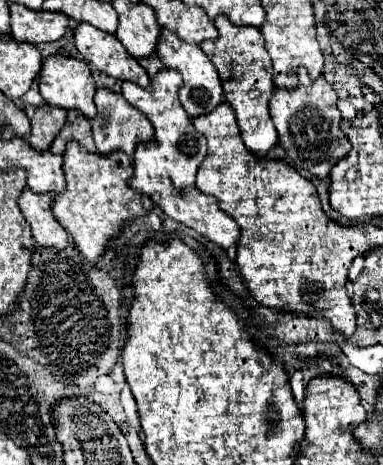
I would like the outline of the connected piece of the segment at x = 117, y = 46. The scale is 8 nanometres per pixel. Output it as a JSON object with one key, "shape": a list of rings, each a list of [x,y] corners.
{"shape":[[[82,22],[74,30],[74,44],[84,60],[94,64],[100,72],[116,80],[128,80],[142,88],[148,88],[150,78],[146,70],[126,52],[126,48],[114,34],[102,32],[92,24]]]}

